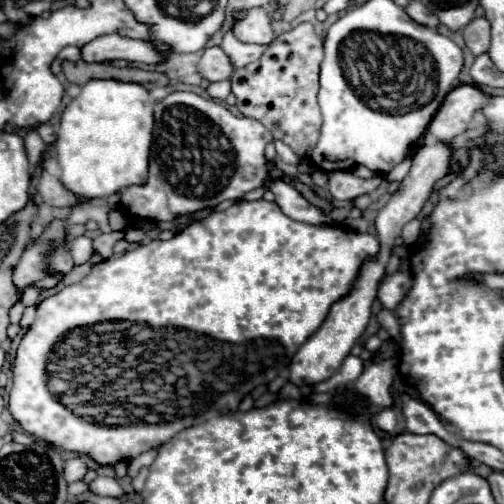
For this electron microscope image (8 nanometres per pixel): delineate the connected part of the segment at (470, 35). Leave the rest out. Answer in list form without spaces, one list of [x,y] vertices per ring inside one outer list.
[[[474,18],[468,26],[462,28],[462,36],[468,50],[474,56],[480,56],[490,46],[490,22],[486,18]]]

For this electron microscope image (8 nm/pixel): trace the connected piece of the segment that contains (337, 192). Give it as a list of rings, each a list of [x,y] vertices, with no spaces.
[[[340,170],[340,172],[330,172],[328,178],[328,190],[334,200],[354,200],[362,194],[370,194],[380,186],[382,178],[374,176],[370,180],[362,180],[354,176],[352,172]]]

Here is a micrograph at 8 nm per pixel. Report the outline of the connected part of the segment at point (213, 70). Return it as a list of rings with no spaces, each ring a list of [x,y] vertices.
[[[220,46],[204,48],[198,68],[200,68],[200,74],[204,78],[208,78],[210,82],[230,80],[232,72],[236,70],[236,68],[232,68],[232,60],[228,60],[228,54]]]

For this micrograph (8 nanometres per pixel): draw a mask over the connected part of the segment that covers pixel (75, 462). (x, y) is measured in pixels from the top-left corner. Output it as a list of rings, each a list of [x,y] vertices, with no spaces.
[[[76,456],[76,458],[72,458],[64,464],[64,478],[68,480],[68,484],[72,484],[76,480],[82,480],[82,476],[88,472],[86,462],[88,460],[84,456]]]

